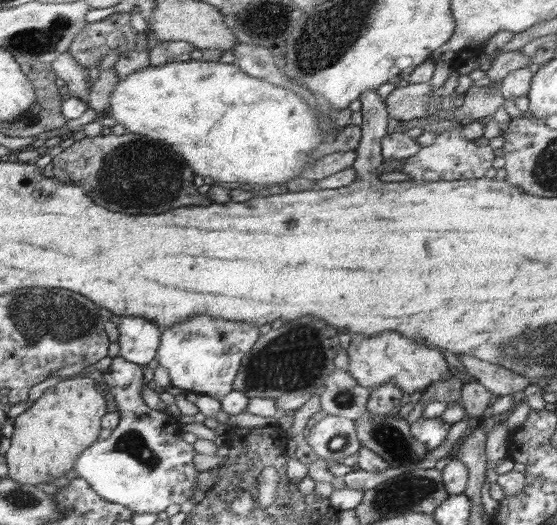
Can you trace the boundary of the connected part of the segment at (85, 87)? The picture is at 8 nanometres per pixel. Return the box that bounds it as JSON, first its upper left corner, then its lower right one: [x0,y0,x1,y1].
[50,51,92,102]

